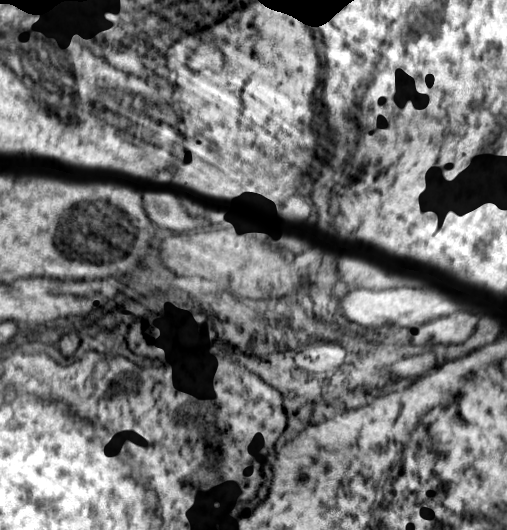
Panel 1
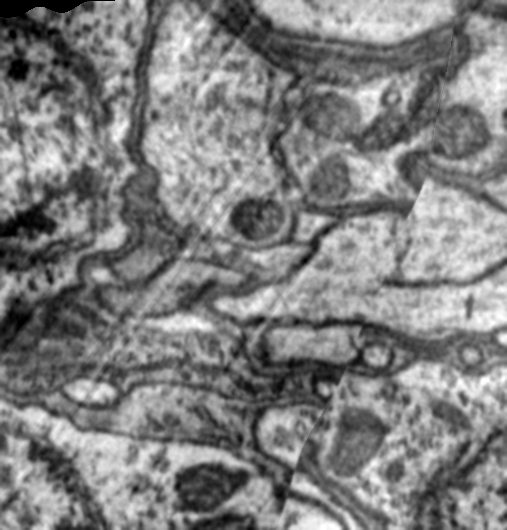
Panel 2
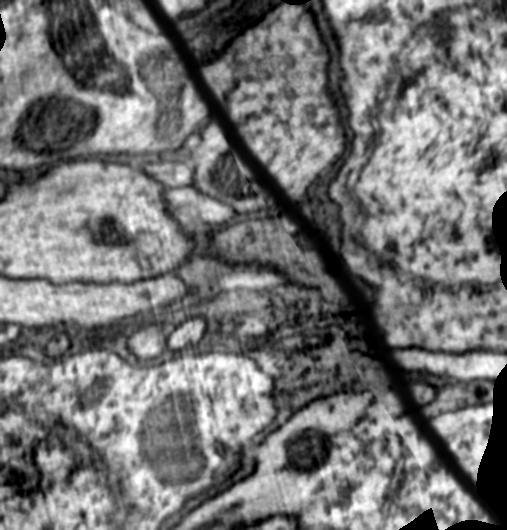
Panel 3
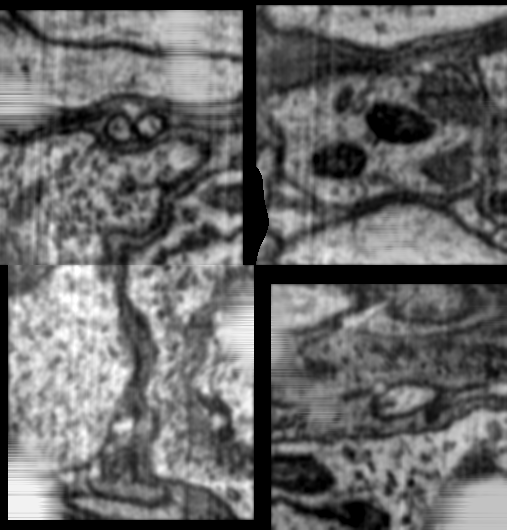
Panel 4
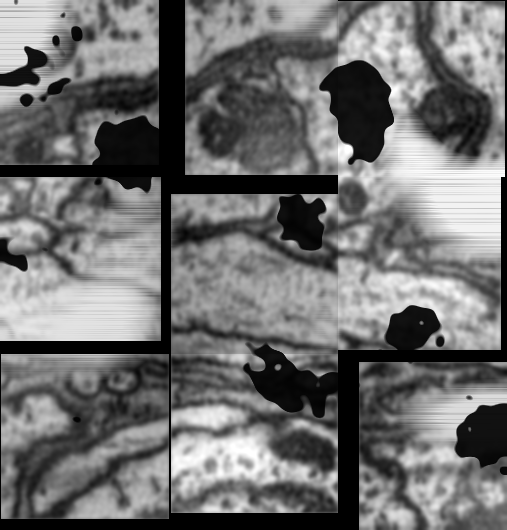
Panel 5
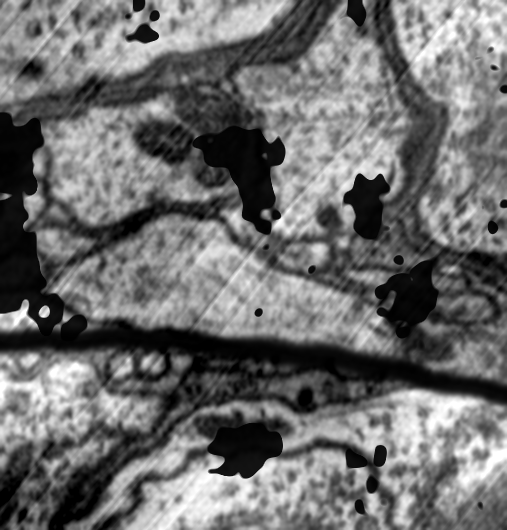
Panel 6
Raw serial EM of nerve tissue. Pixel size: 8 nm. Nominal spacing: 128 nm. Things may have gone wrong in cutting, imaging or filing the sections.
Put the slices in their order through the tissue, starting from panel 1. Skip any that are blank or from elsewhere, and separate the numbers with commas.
1, 3, 2, 4, 6, 5

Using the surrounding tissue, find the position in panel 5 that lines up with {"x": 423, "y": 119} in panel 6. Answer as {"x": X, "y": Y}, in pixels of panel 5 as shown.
{"x": 439, "y": 109}

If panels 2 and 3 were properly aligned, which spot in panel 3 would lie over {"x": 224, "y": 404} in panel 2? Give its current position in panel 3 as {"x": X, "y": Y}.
{"x": 285, "y": 356}

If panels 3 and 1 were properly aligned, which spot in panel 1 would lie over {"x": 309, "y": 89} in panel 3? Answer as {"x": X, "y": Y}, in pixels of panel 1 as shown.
{"x": 311, "y": 83}

